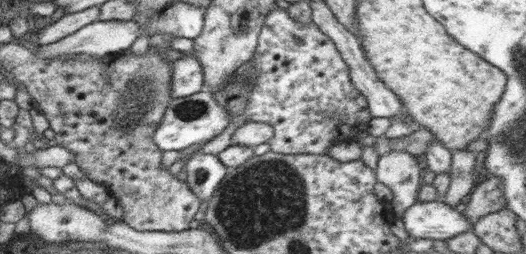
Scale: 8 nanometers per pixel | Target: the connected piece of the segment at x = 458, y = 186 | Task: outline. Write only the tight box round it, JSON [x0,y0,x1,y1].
[443,149,477,207]

